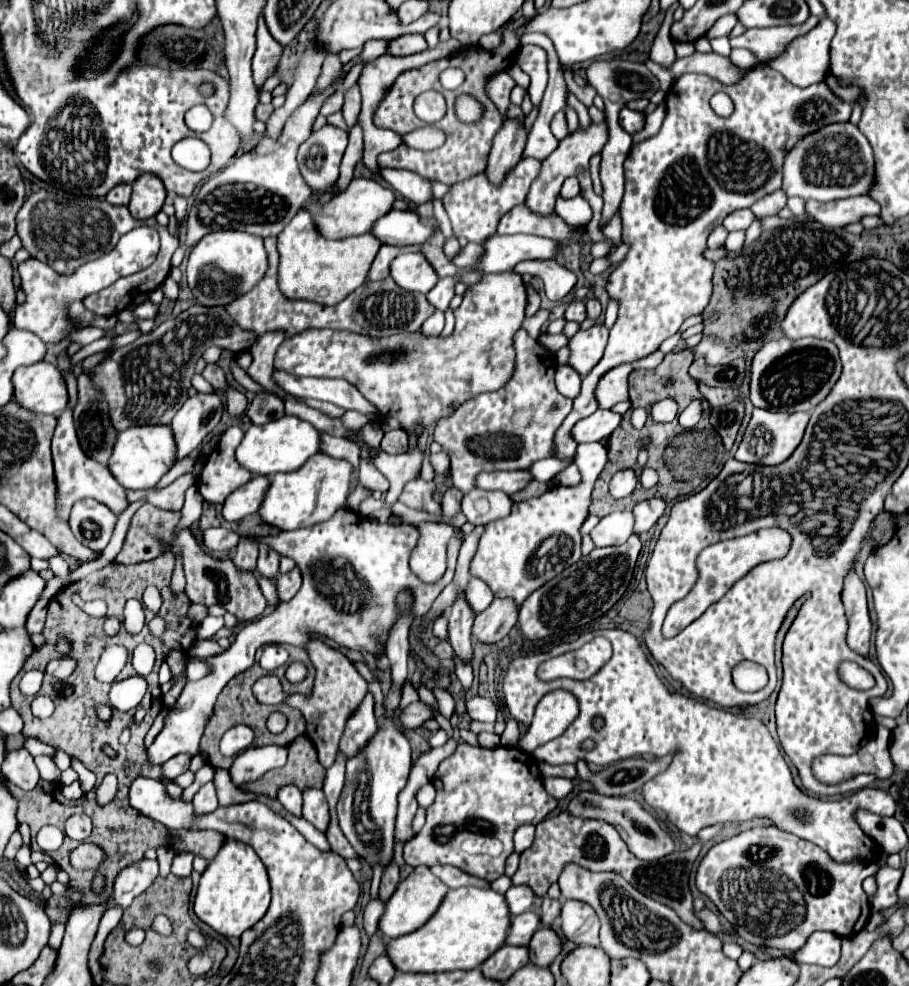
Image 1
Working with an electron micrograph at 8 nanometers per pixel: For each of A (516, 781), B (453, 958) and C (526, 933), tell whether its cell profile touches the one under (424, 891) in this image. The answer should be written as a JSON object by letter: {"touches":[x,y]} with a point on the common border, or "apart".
{"A":{"touches":[424,866]},"B":{"touches":[424,923]},"C":"apart"}

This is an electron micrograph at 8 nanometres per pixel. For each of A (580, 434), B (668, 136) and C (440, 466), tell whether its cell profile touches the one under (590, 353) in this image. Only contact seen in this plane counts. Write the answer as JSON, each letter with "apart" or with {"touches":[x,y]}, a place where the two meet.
{"A":"apart","B":{"touches":[600,357]},"C":"apart"}

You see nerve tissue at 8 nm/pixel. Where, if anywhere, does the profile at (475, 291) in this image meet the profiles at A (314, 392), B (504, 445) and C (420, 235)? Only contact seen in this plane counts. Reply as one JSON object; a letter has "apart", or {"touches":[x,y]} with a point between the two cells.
{"A":{"touches":[338,378]},"B":{"touches":[488,391]},"C":"apart"}

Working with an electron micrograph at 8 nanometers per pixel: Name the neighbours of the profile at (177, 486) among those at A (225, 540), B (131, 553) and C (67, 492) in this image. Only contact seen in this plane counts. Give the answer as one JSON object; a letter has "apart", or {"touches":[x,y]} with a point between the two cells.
{"A":"apart","B":{"touches":[162,509]},"C":{"touches":[127,496]}}

